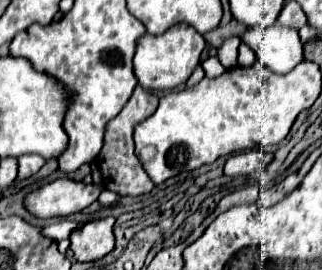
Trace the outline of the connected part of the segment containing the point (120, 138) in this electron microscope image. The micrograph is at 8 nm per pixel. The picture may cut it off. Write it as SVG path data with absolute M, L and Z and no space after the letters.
M135 87L131 99L127 101L127 105L123 107L123 111L109 121L107 125L107 131L105 131L105 145L97 157L97 163L99 163L99 169L101 169L101 175L103 175L103 183L107 189L115 191L117 189L123 189L123 193L117 193L117 195L131 195L131 197L139 197L139 195L145 195L145 193L151 193L155 183L151 183L151 177L147 175L147 171L143 171L143 165L139 163L139 157L135 155L135 141L133 141L133 131L137 127L137 123L141 123L143 119L147 119L155 109L157 109L157 103L159 103L159 97L145 91L143 87Z

